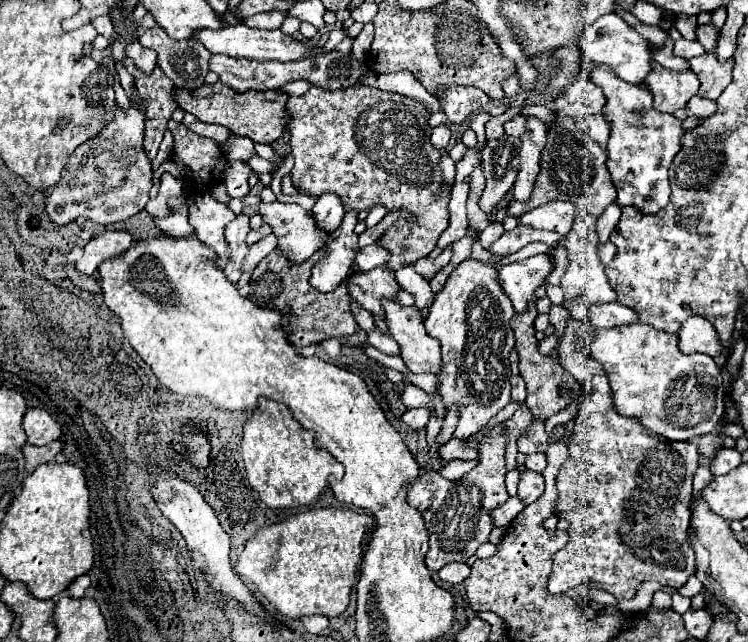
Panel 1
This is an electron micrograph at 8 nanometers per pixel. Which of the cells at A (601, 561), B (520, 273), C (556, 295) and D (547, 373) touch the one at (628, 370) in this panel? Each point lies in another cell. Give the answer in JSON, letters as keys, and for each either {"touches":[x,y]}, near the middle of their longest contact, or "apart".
{"A":{"touches":[627,415]},"B":"apart","C":"apart","D":"apart"}

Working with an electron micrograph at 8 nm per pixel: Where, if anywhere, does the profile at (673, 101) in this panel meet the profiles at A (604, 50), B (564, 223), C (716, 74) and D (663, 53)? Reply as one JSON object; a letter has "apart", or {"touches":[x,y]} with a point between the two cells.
{"A":{"touches":[648,73]},"B":"apart","C":{"touches":[697,78]},"D":{"touches":[669,67]}}

